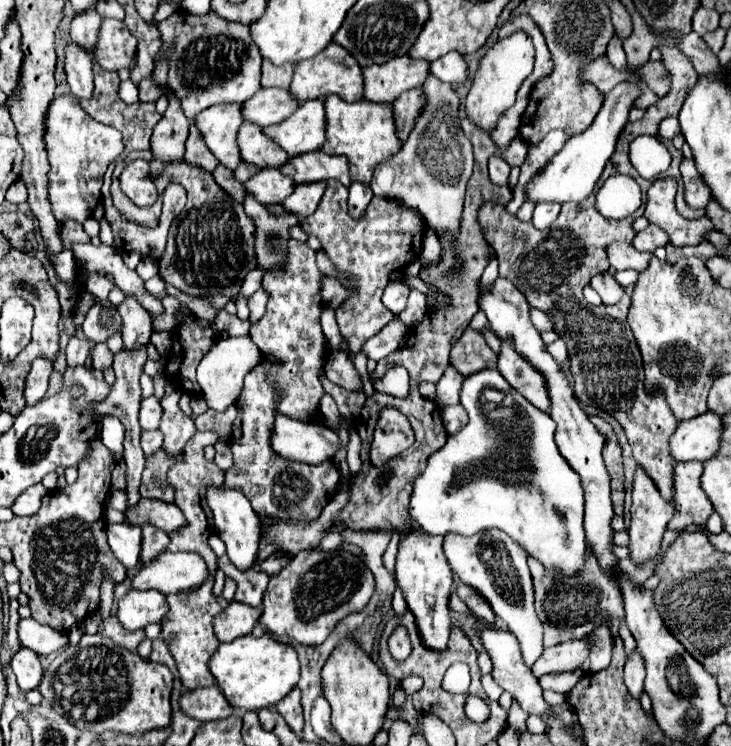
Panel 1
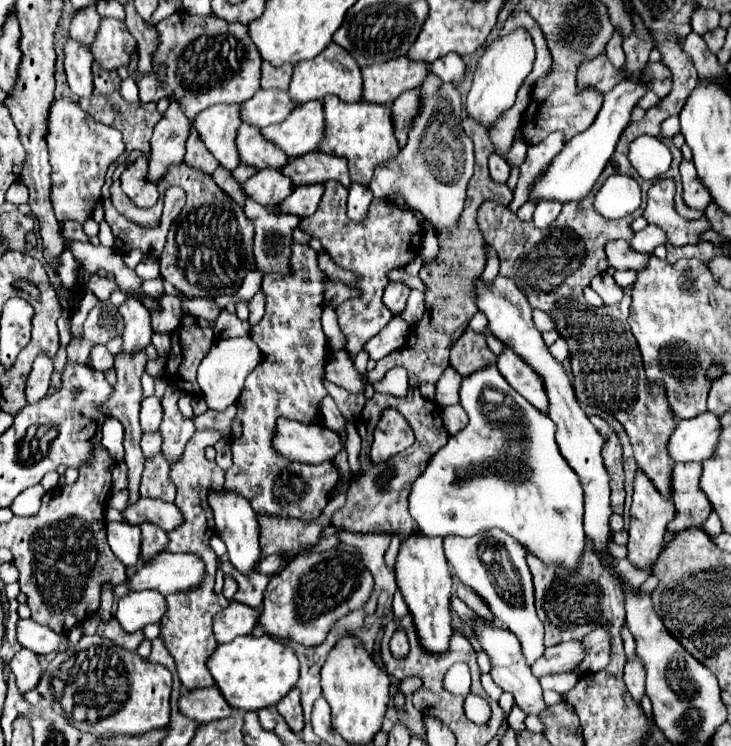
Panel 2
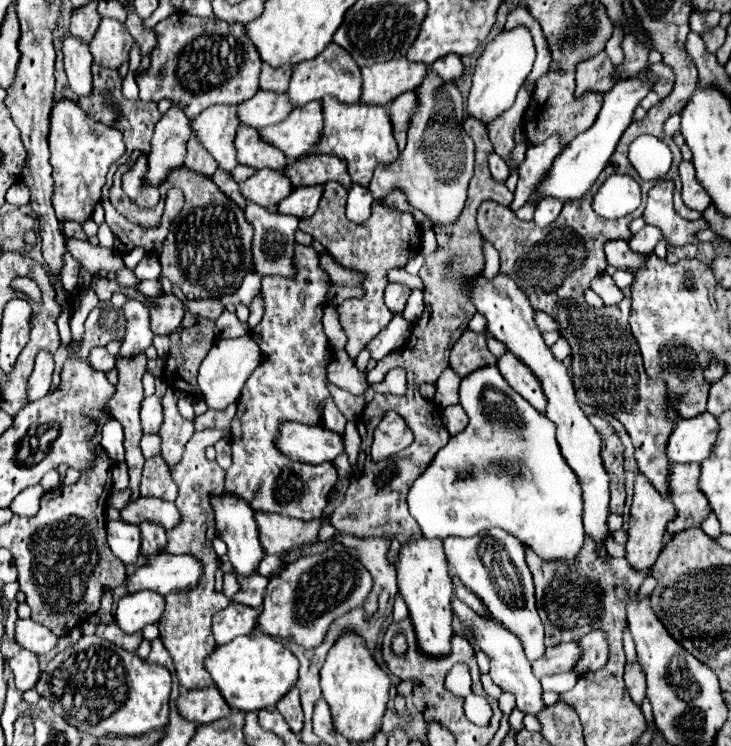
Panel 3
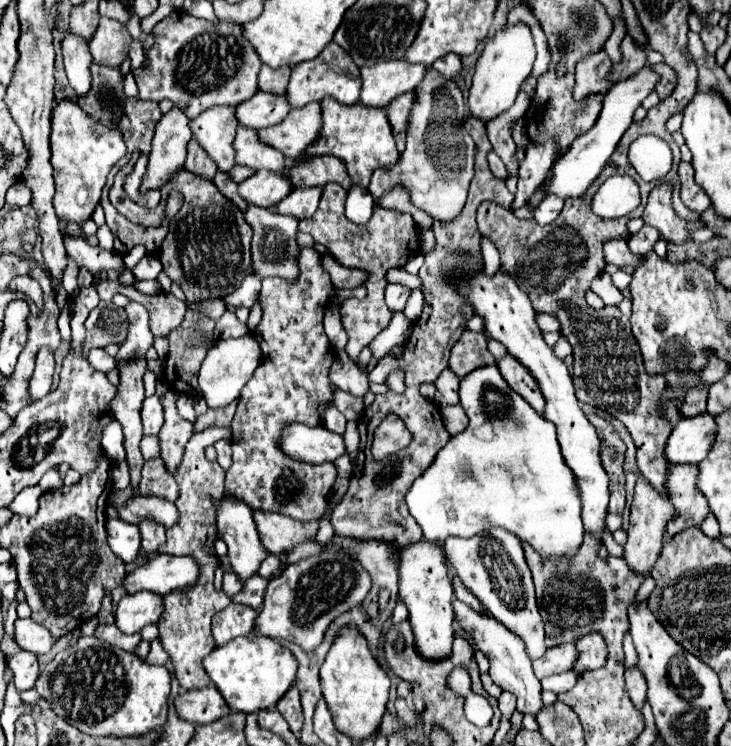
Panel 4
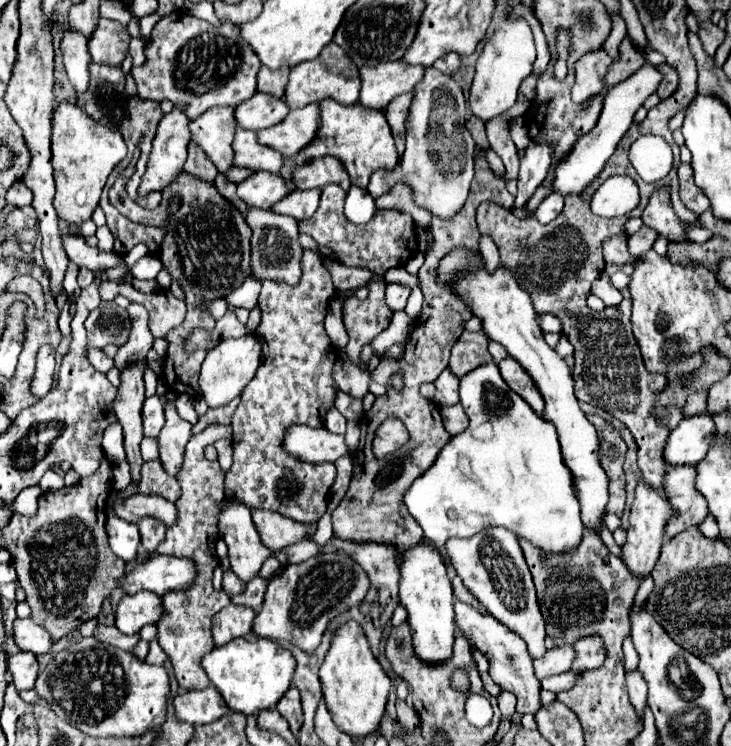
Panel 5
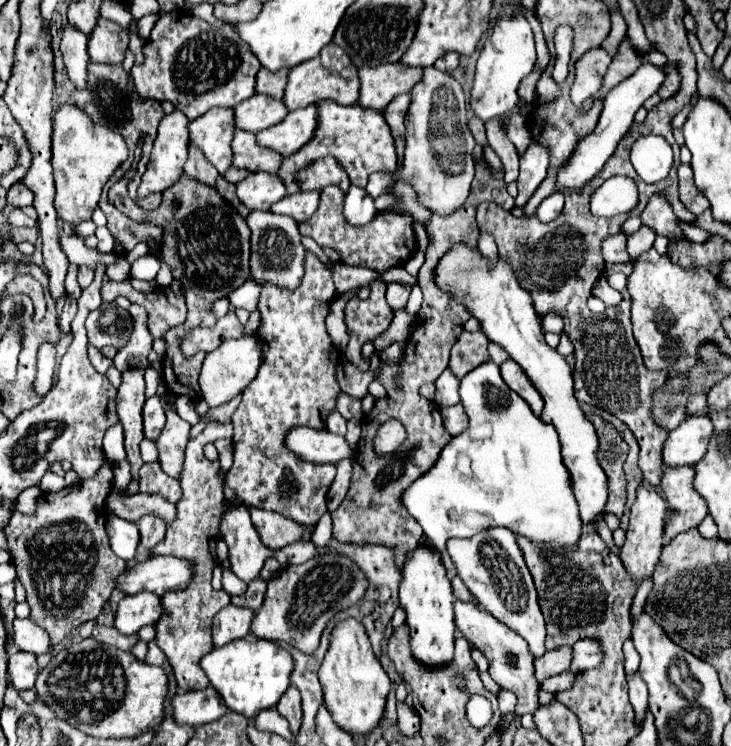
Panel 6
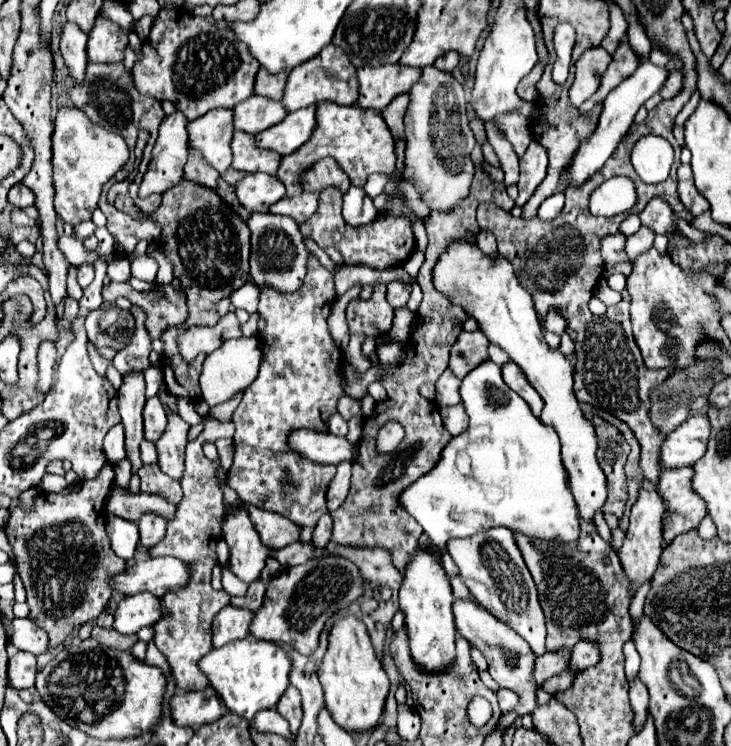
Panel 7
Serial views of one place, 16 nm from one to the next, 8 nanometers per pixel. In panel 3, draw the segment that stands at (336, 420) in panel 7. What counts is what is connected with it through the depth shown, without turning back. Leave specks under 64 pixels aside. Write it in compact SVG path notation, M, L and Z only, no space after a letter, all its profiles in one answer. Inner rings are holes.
M326 398L322 402L322 414L324 414L324 426L342 434L344 432L344 426L346 426L346 418L340 414L340 410L336 408L334 400L332 398Z

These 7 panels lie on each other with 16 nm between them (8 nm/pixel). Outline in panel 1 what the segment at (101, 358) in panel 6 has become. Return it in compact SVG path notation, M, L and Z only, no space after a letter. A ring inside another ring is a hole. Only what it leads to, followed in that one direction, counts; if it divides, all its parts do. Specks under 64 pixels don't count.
M96 344L94 354L92 354L92 366L98 368L98 370L112 366L112 352L108 350L106 344Z

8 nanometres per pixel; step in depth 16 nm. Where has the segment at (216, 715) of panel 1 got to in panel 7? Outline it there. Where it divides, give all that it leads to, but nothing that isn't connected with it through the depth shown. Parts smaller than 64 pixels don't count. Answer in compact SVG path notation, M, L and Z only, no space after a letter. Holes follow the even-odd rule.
M204 688L198 692L182 692L172 696L172 718L178 726L202 726L218 720L228 710L224 708L224 702L220 696L216 696L214 688Z

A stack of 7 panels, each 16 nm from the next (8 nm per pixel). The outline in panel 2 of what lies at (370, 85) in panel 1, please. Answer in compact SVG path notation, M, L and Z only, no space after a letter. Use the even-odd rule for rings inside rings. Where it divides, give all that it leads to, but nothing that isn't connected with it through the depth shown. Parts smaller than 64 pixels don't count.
M400 56L384 64L372 64L362 68L364 94L362 100L372 104L392 104L402 92L420 88L424 76L428 76L428 64L422 60L408 60Z

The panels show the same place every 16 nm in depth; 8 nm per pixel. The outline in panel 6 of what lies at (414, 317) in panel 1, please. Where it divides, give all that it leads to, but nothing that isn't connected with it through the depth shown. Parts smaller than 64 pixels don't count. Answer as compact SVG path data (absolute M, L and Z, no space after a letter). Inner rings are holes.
M414 286L412 288L412 294L408 298L408 304L406 304L406 312L410 316L418 316L420 306L422 306L422 292L420 292L420 286Z

